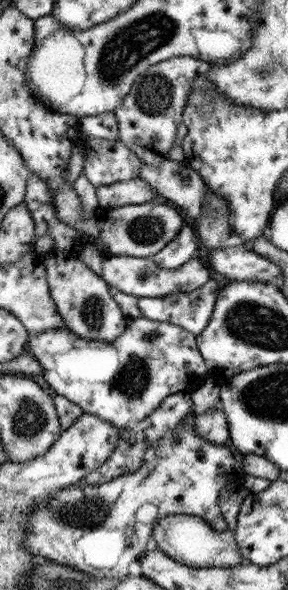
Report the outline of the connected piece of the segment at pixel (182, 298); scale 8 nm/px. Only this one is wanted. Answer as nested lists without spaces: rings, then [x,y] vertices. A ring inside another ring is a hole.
[[[208,279],[192,292],[179,291],[160,298],[137,298],[139,317],[170,323],[198,336],[210,318],[218,284]]]

